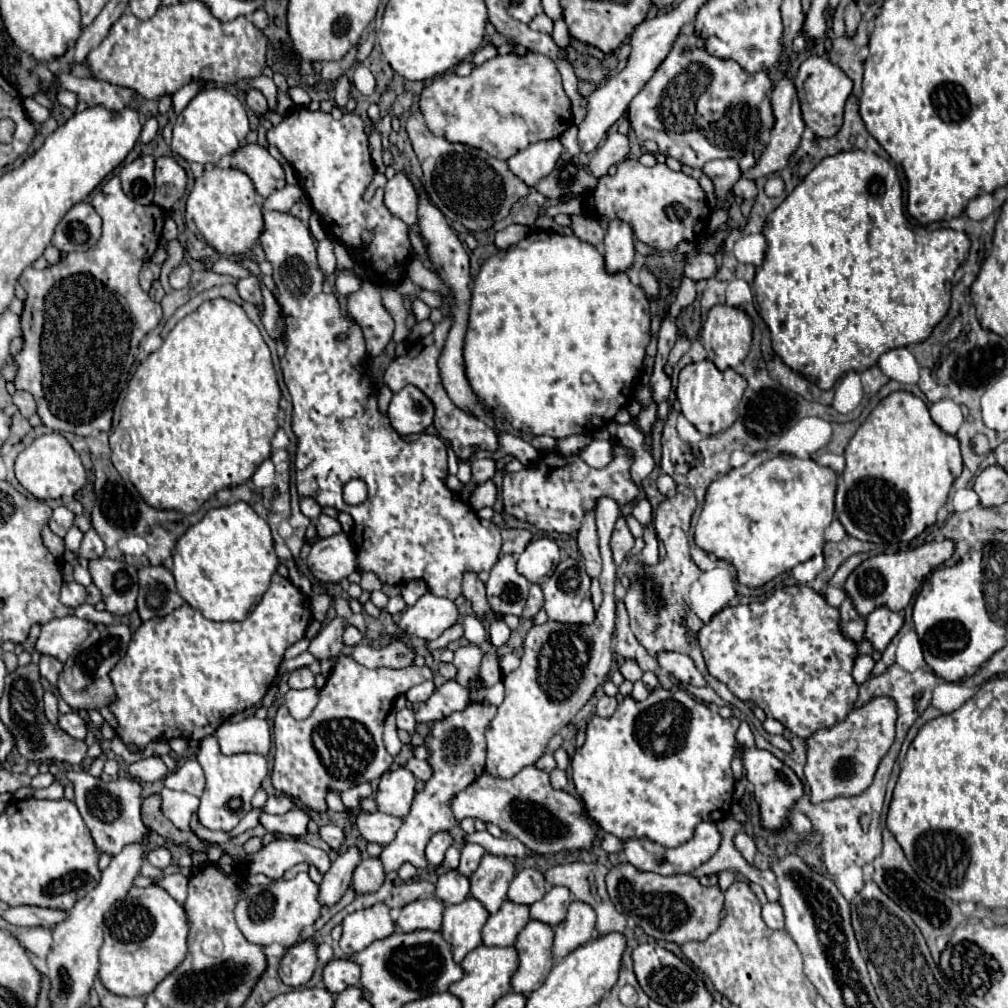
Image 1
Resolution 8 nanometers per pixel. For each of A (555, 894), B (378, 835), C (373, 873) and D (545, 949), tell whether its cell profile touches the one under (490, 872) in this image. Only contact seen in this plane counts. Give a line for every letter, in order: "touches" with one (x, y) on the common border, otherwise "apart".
A: apart
B: apart
C: apart
D: apart

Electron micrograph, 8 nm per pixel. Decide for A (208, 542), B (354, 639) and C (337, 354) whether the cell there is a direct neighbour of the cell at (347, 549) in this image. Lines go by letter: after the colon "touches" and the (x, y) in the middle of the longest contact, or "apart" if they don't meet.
A: apart
B: apart
C: touches (354, 549)

